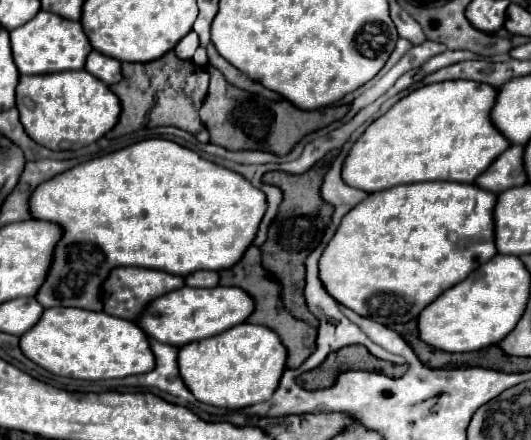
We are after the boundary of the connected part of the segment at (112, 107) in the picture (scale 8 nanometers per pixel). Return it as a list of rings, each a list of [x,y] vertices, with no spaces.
[[[87,70],[21,76],[17,84],[17,110],[29,138],[51,150],[79,150],[107,134],[121,112],[119,98]]]

